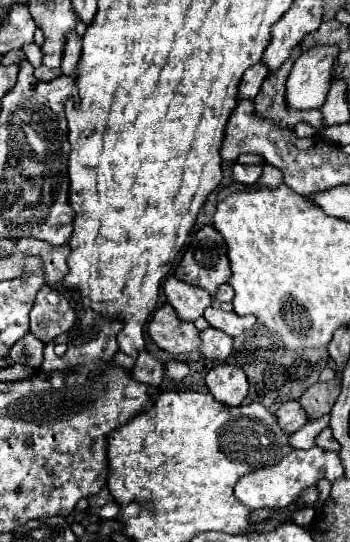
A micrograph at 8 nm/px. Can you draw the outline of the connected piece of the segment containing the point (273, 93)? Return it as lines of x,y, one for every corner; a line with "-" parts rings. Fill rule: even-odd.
297,47
293,51
293,57
283,63
283,67
269,75
259,91
259,95
253,99
253,105
255,105
255,113
259,117
265,117
265,119
271,119
277,127
283,127
283,129
293,129
299,121
309,121
317,131
323,131
325,127
321,125
321,111
295,111
295,109
289,109
287,103
285,103
285,81
289,77
289,71
291,71
291,65
293,61
301,55
301,47

